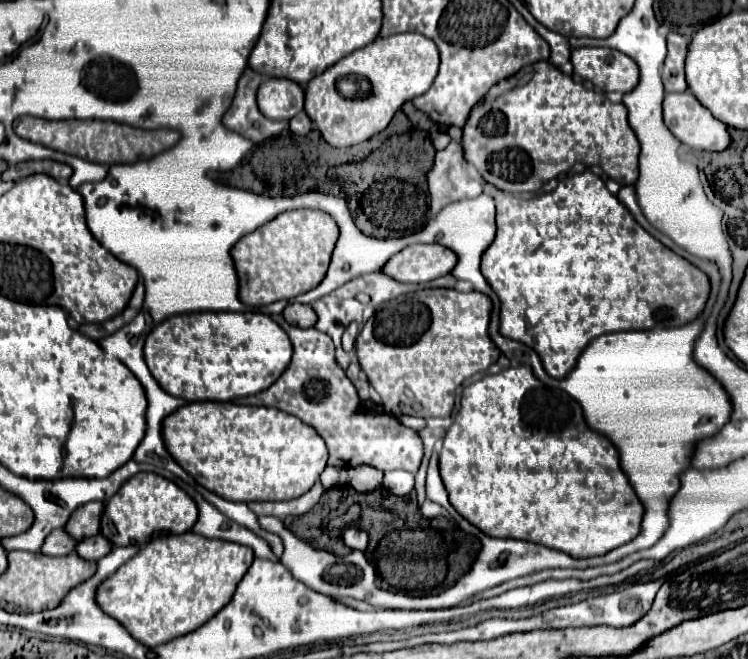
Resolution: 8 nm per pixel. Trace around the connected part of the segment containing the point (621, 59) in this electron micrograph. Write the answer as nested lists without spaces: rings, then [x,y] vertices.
[[[580,47],[572,51],[574,73],[602,91],[628,93],[638,85],[638,65],[624,53],[608,47]]]

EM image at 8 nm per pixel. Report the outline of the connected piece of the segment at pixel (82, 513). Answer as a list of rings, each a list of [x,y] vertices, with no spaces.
[[[92,501],[92,503],[86,503],[84,507],[78,507],[68,523],[64,525],[64,529],[76,539],[76,541],[82,541],[86,537],[94,537],[98,535],[98,529],[100,529],[100,513],[102,513],[104,505],[100,501]]]

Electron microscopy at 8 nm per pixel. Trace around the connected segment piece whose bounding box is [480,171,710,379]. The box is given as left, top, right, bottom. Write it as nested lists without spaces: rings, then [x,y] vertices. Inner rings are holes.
[[[584,171],[580,175],[562,179],[554,191],[536,195],[532,199],[504,195],[494,189],[494,201],[496,201],[498,231],[496,231],[496,239],[492,241],[492,247],[488,247],[488,251],[484,251],[480,269],[482,269],[484,279],[488,281],[490,287],[494,287],[498,299],[500,299],[500,335],[532,347],[538,353],[538,357],[544,365],[544,371],[550,377],[564,379],[576,365],[576,359],[586,349],[586,345],[604,333],[616,333],[616,331],[628,331],[628,329],[652,329],[652,327],[680,327],[680,325],[690,323],[692,319],[696,319],[702,313],[702,309],[708,301],[708,293],[710,293],[708,277],[698,267],[694,267],[692,263],[688,263],[686,259],[682,259],[680,255],[676,255],[674,251],[664,247],[660,241],[656,241],[650,233],[646,233],[634,221],[634,217],[628,213],[628,209],[616,199],[616,195],[612,195],[606,189],[604,181],[596,173]]]

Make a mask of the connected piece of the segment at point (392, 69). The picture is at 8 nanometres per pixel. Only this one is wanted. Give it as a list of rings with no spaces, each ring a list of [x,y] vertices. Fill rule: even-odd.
[[[420,33],[378,37],[370,45],[340,59],[306,85],[304,111],[332,147],[352,147],[384,131],[404,101],[426,93],[438,73],[440,55],[436,45]],[[352,79],[352,99],[338,93],[336,81]]]

